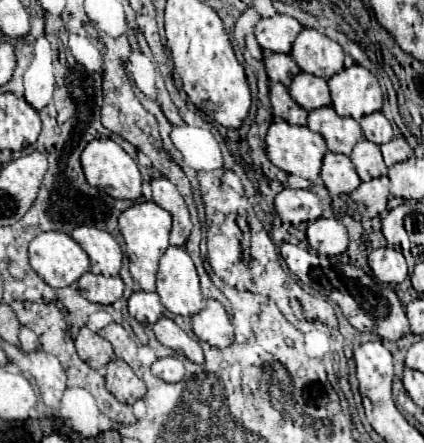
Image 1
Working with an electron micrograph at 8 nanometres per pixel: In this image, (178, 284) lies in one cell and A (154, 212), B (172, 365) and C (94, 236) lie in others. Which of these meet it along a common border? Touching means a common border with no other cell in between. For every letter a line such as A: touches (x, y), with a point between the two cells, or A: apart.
A: touches (158, 268)
B: apart
C: apart

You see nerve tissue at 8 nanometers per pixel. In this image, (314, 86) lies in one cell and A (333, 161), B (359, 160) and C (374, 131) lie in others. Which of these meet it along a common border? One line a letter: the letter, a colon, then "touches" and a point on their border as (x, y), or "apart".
A: apart
B: apart
C: apart

